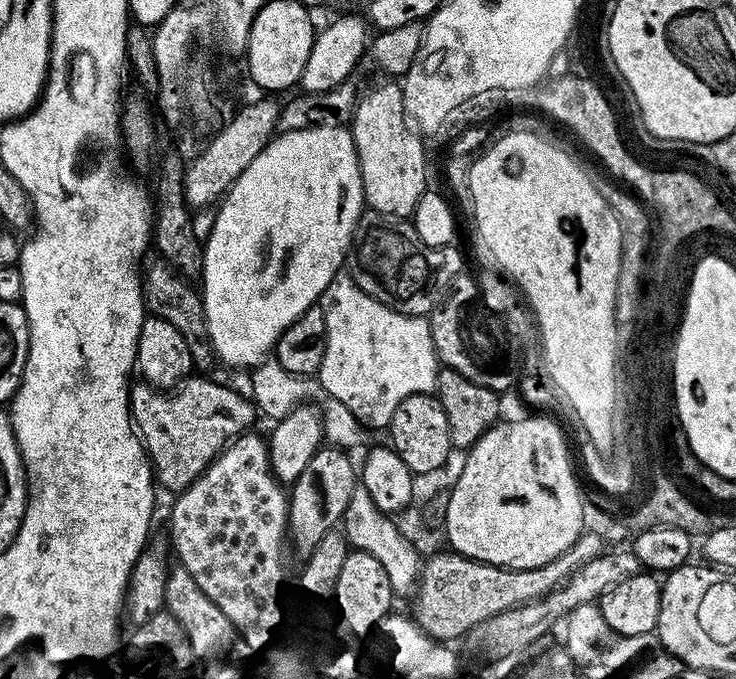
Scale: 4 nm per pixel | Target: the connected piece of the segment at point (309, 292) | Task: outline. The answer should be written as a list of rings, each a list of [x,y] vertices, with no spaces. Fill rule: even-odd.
[[[318,126],[306,130],[294,130],[293,132],[280,132],[275,138],[268,141],[268,145],[242,170],[232,187],[228,189],[219,205],[220,213],[212,224],[212,233],[202,244],[203,263],[202,275],[204,274],[204,290],[202,299],[204,304],[204,316],[206,330],[209,332],[209,343],[215,353],[215,359],[221,364],[229,364],[232,368],[255,369],[263,365],[269,359],[270,353],[275,349],[278,338],[301,314],[317,303],[316,300],[332,284],[336,271],[343,269],[346,264],[348,248],[352,244],[352,237],[358,231],[356,223],[360,220],[360,211],[365,211],[364,187],[360,177],[356,147],[352,142],[352,133],[347,127],[341,126]]]

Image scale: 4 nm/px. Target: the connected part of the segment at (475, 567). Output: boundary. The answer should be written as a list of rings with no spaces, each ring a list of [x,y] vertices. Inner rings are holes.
[[[587,531],[581,533],[558,558],[534,568],[500,568],[444,550],[444,553],[423,561],[414,594],[414,620],[426,635],[439,642],[461,639],[489,617],[559,589],[579,567],[599,556],[603,550],[602,537]]]

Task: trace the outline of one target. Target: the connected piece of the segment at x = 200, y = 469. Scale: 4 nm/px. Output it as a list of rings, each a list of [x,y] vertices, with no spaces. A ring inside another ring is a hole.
[[[203,375],[193,376],[193,380],[185,379],[175,390],[157,390],[147,382],[133,383],[130,388],[132,422],[144,451],[148,453],[155,483],[171,494],[179,494],[189,488],[237,436],[247,433],[251,429],[248,427],[252,424],[252,412],[254,414],[251,399],[243,400],[234,389],[224,384],[215,384],[212,380],[204,380],[208,378]]]

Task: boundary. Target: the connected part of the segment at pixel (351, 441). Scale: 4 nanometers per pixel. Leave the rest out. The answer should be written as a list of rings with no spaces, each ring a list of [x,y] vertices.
[[[268,362],[258,371],[253,373],[254,386],[252,398],[257,409],[268,416],[272,422],[282,420],[293,412],[294,409],[305,402],[315,404],[322,416],[323,439],[329,447],[341,450],[353,450],[359,442],[366,438],[367,431],[344,402],[335,398],[317,377],[299,377],[288,374],[283,368],[274,362]]]

